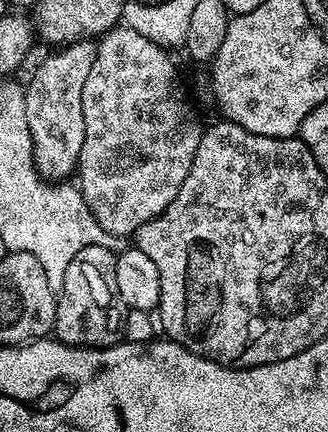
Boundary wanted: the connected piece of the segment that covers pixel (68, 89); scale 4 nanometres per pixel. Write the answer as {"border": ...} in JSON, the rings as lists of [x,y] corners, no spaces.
{"border":[[[83,40],[69,42],[67,46],[55,49],[34,70],[30,83],[25,83],[26,115],[28,116],[28,132],[32,132],[34,145],[34,167],[47,180],[66,180],[75,173],[80,156],[80,148],[84,148],[84,84],[88,81],[88,72],[92,72],[92,63],[96,60],[97,45],[93,41]]]}

